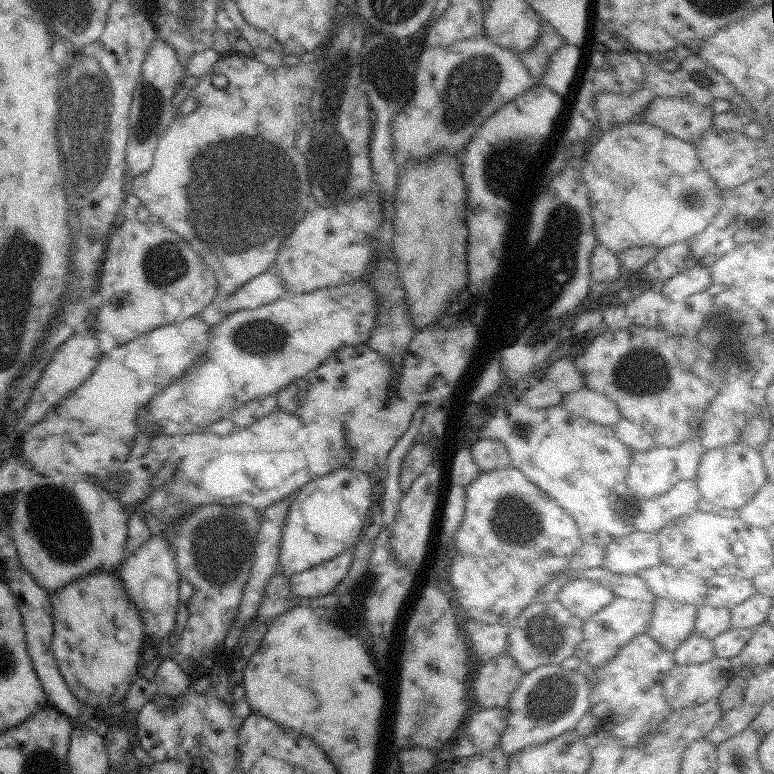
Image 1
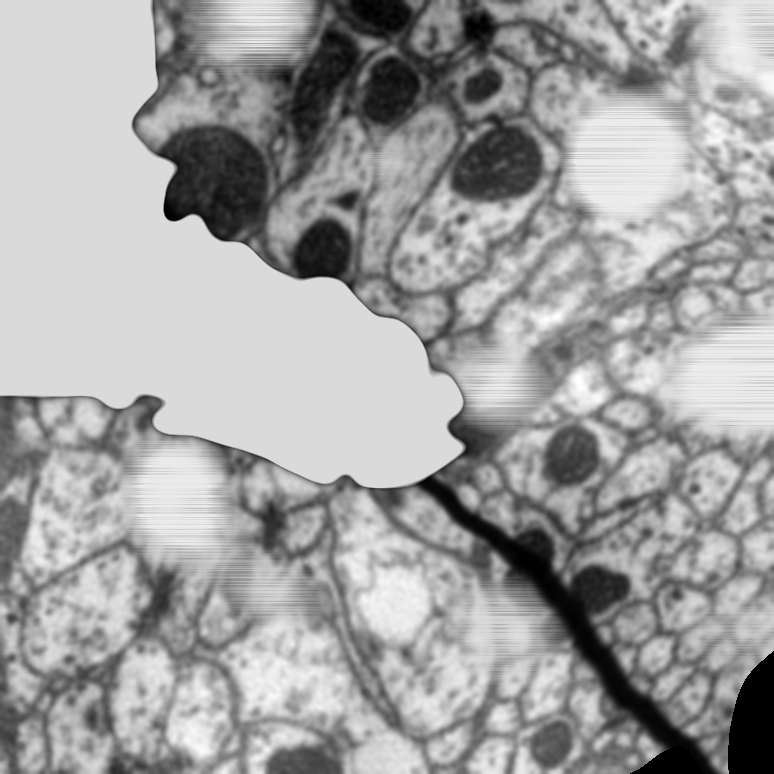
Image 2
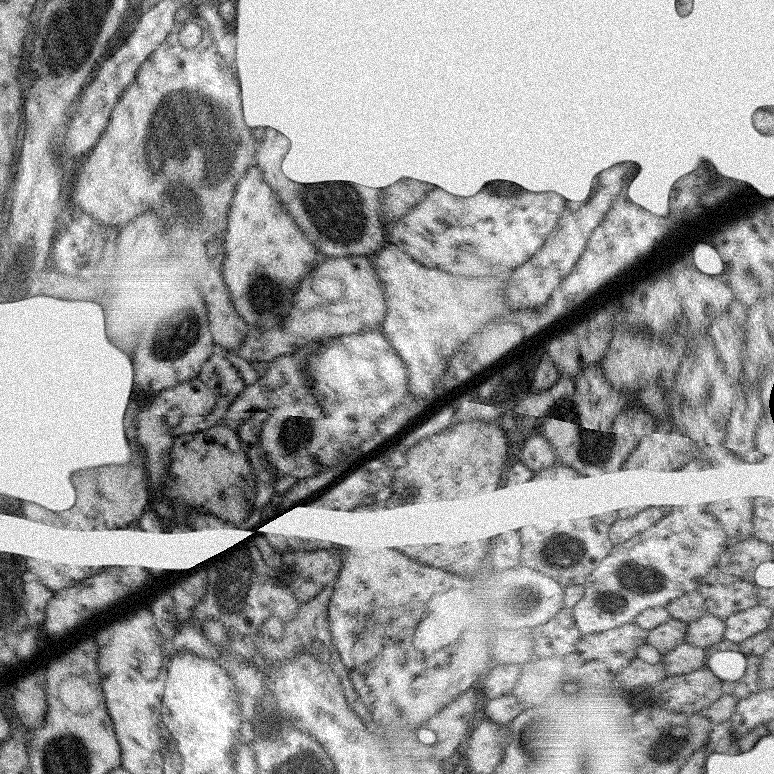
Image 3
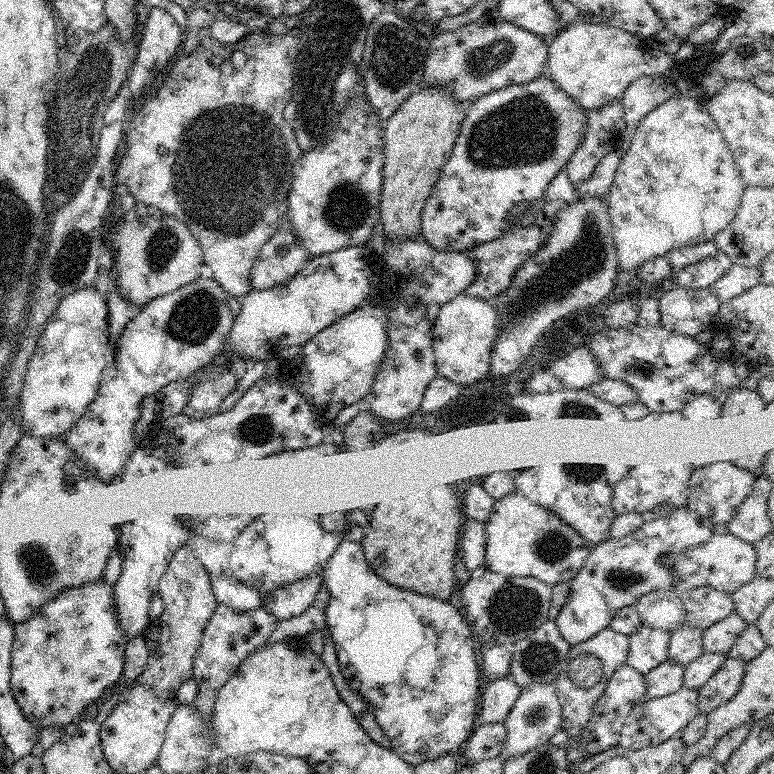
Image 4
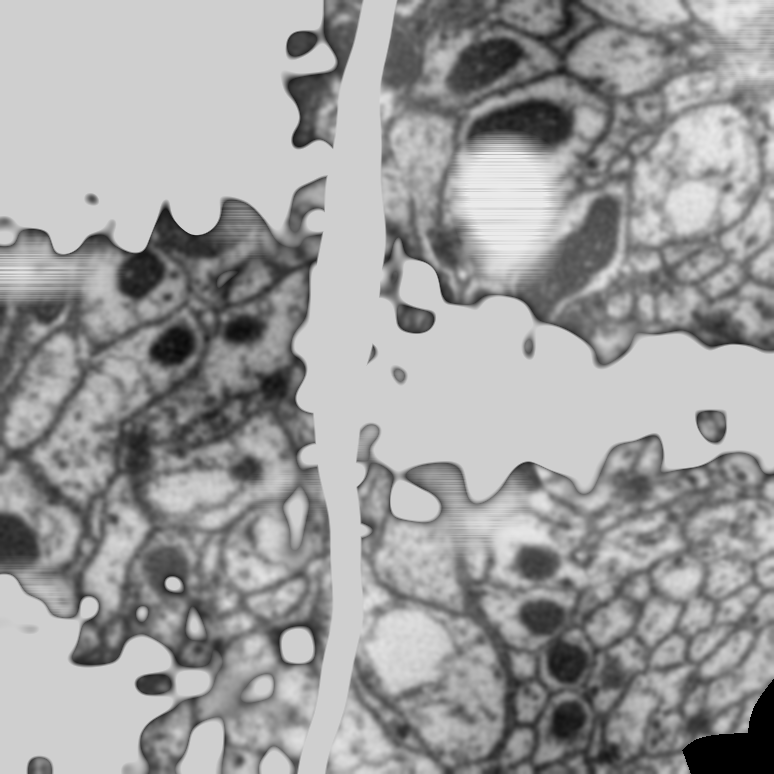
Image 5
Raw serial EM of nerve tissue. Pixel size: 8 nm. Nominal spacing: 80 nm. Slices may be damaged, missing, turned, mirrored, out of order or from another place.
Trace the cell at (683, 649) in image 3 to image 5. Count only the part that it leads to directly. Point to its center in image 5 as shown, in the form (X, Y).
(671, 652)

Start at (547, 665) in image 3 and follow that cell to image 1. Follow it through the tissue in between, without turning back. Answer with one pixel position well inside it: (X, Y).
(551, 702)

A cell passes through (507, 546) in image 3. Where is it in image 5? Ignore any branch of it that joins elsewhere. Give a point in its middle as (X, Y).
(475, 553)

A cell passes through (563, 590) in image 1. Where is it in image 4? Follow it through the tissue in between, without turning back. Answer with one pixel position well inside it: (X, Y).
(620, 571)

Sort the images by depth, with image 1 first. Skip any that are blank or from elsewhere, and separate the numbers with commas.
1, 5, 4, 2, 3

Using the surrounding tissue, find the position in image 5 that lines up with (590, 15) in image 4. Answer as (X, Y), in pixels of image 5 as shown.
(615, 16)

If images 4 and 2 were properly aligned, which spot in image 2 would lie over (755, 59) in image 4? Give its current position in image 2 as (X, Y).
(731, 99)

